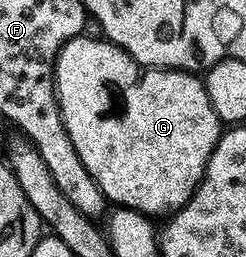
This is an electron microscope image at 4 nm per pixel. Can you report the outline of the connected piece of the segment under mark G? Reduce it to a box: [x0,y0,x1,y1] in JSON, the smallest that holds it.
[53,37,221,217]

